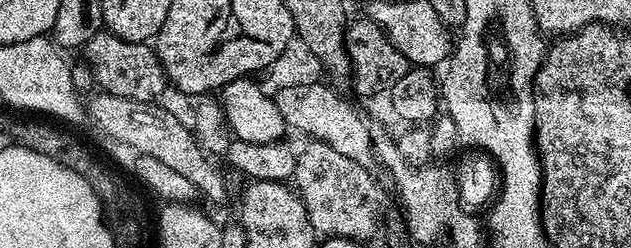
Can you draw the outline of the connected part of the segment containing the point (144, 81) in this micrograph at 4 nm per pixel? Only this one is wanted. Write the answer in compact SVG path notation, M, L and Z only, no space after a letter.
M101 29L87 42L85 54L87 54L87 63L91 66L91 75L95 78L96 85L99 86L96 88L100 92L116 95L117 97L129 97L129 101L151 105L162 100L159 98L162 97L163 90L168 90L167 75L163 71L163 66L159 63L158 57L155 56L154 46L147 43L125 41L121 37L117 37L113 32Z

